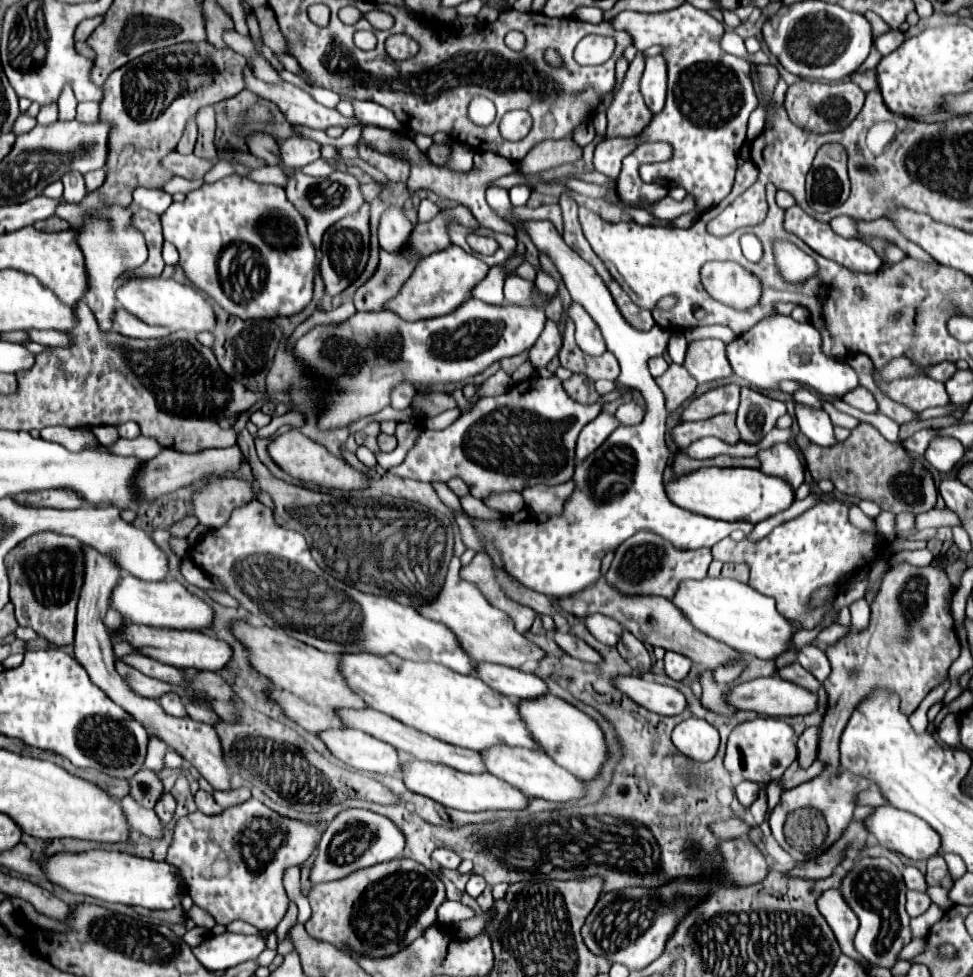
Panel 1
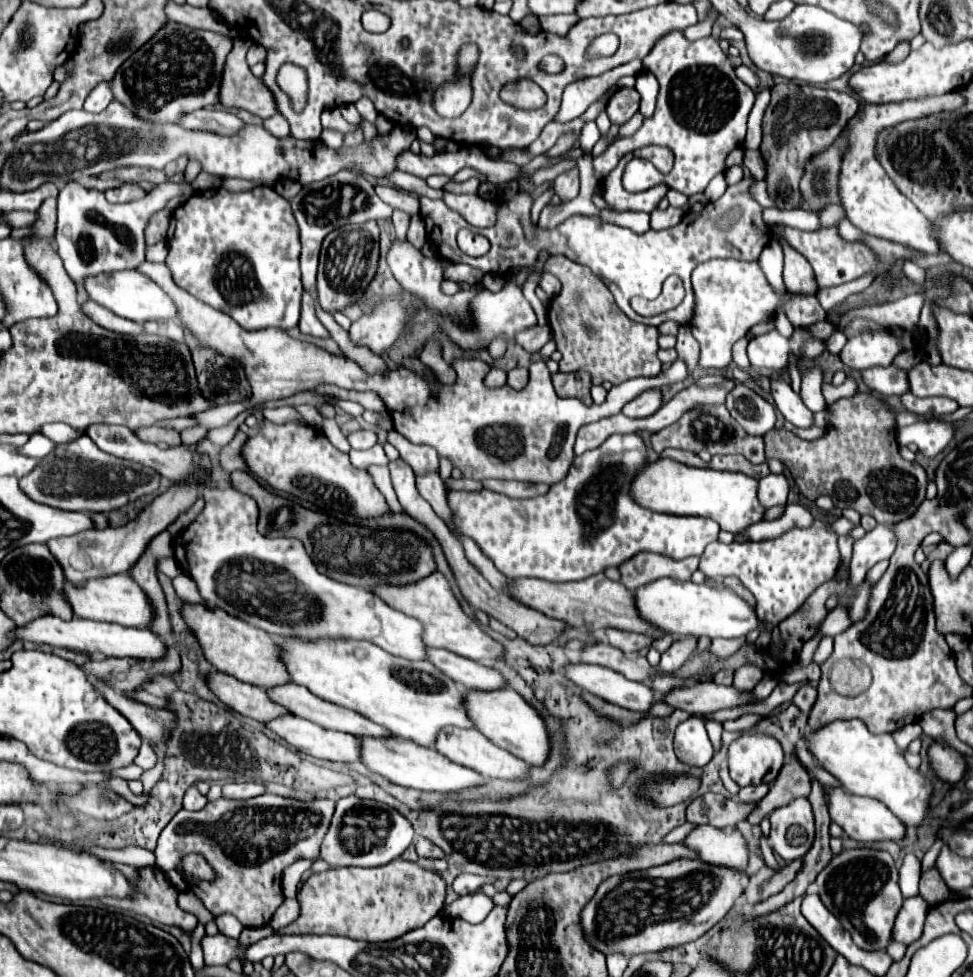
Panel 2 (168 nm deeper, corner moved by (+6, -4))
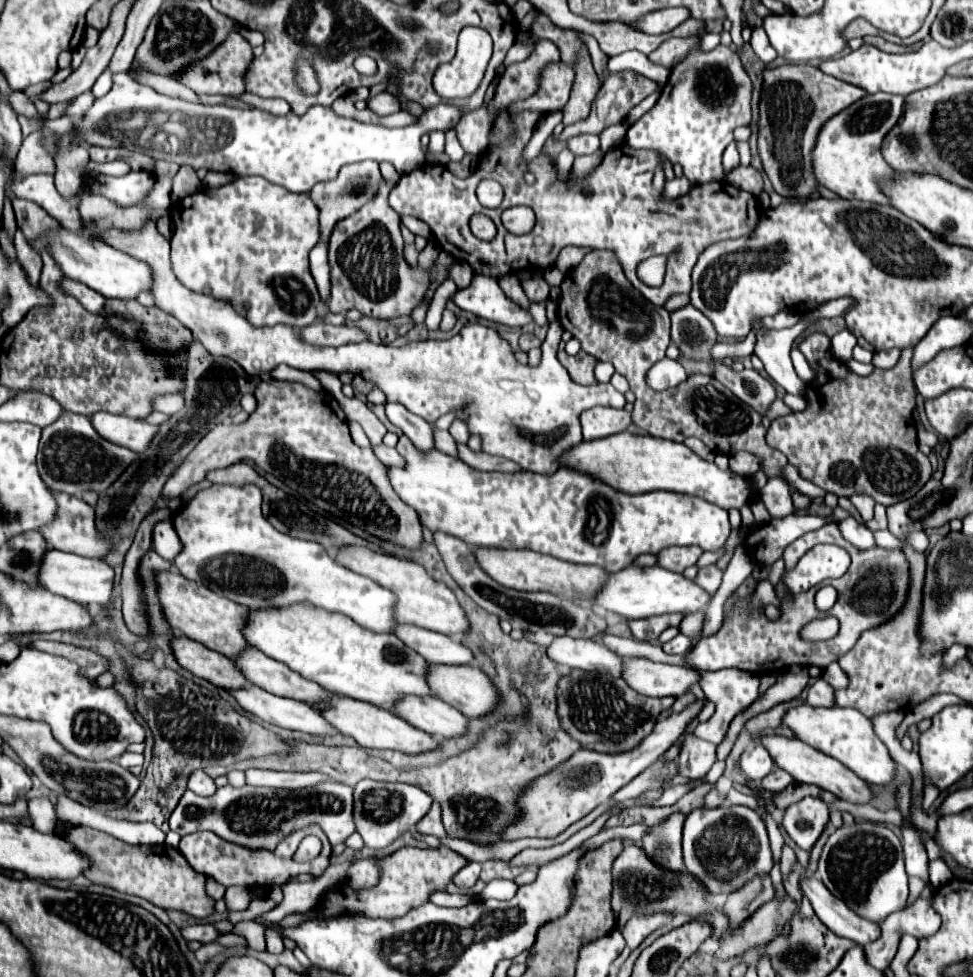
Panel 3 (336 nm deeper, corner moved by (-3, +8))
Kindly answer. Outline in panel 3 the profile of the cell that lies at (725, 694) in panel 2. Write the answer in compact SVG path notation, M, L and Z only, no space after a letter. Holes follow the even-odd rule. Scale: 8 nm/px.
M625 659L627 683L635 691L651 697L679 697L701 683L699 671L681 665L665 665L649 659Z

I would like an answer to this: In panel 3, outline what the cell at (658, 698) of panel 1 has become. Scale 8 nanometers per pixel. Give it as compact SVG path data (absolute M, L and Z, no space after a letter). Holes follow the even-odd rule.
M555 637L547 647L547 655L571 669L609 673L611 677L623 677L623 659L609 651L597 639L567 639Z

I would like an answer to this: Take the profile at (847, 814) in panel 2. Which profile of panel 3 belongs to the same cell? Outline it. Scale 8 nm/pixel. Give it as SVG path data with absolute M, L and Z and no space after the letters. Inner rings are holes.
M763 735L761 741L767 747L767 751L771 753L771 757L775 759L775 765L781 767L783 771L791 773L797 783L817 785L817 787L833 793L837 799L843 799L843 801L849 801L855 805L867 805L873 801L873 791L861 777L857 777L851 769L847 769L837 759L815 751L811 745L807 745L799 739L787 739L787 737L779 737L779 735L771 735L771 737Z

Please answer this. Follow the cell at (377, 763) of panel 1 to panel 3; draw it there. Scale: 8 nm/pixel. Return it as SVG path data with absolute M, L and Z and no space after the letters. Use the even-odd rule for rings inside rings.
M249 685L247 689L231 691L231 695L237 699L237 703L257 715L259 719L293 731L303 731L309 735L337 735L335 727L321 715L321 711L313 709L311 705L299 703L295 699L279 697L269 691L263 691L261 687Z

